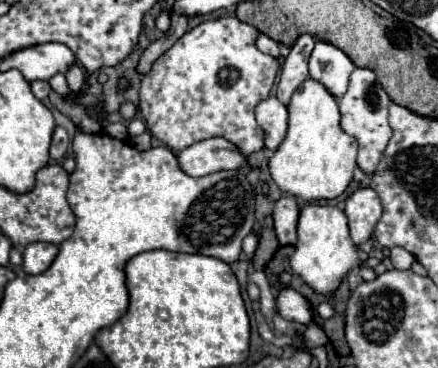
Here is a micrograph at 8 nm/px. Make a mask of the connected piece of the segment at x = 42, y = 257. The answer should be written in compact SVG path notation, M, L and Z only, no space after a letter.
M30 243L24 249L22 267L30 275L40 275L42 271L46 271L50 267L56 253L58 253L58 247L52 243Z

